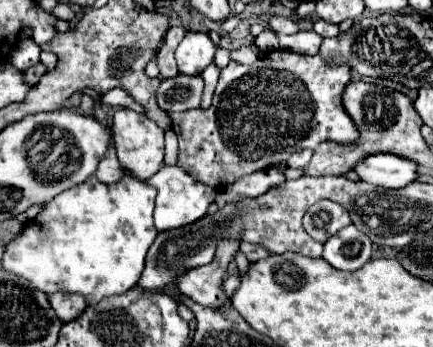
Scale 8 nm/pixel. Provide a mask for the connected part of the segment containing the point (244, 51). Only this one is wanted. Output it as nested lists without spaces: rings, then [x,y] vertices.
[[[242,47],[231,52],[231,59],[243,65],[251,65],[259,57],[260,52],[257,47]]]

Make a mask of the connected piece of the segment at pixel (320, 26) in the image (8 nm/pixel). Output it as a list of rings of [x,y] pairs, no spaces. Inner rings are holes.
[[[318,19],[318,21],[314,23],[314,31],[316,31],[320,37],[336,37],[336,35],[340,33],[338,25],[326,23],[326,21],[322,21],[322,19]]]

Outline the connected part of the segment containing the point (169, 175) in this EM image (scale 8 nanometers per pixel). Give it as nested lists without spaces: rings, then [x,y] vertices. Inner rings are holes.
[[[164,165],[154,177],[146,179],[146,185],[158,189],[158,197],[156,197],[156,211],[154,211],[154,225],[158,231],[168,231],[168,229],[176,229],[176,227],[184,227],[200,217],[206,215],[208,205],[214,201],[216,197],[216,189],[196,181],[190,173],[186,173],[184,169],[180,169],[178,165]]]

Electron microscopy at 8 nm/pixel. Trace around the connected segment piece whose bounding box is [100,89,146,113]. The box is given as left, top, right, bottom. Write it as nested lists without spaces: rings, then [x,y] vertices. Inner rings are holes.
[[[112,89],[112,91],[108,91],[106,95],[102,95],[100,97],[100,105],[110,105],[110,107],[130,107],[130,109],[136,109],[136,111],[140,111],[140,113],[144,113],[146,109],[140,105],[140,103],[136,103],[124,89]]]

